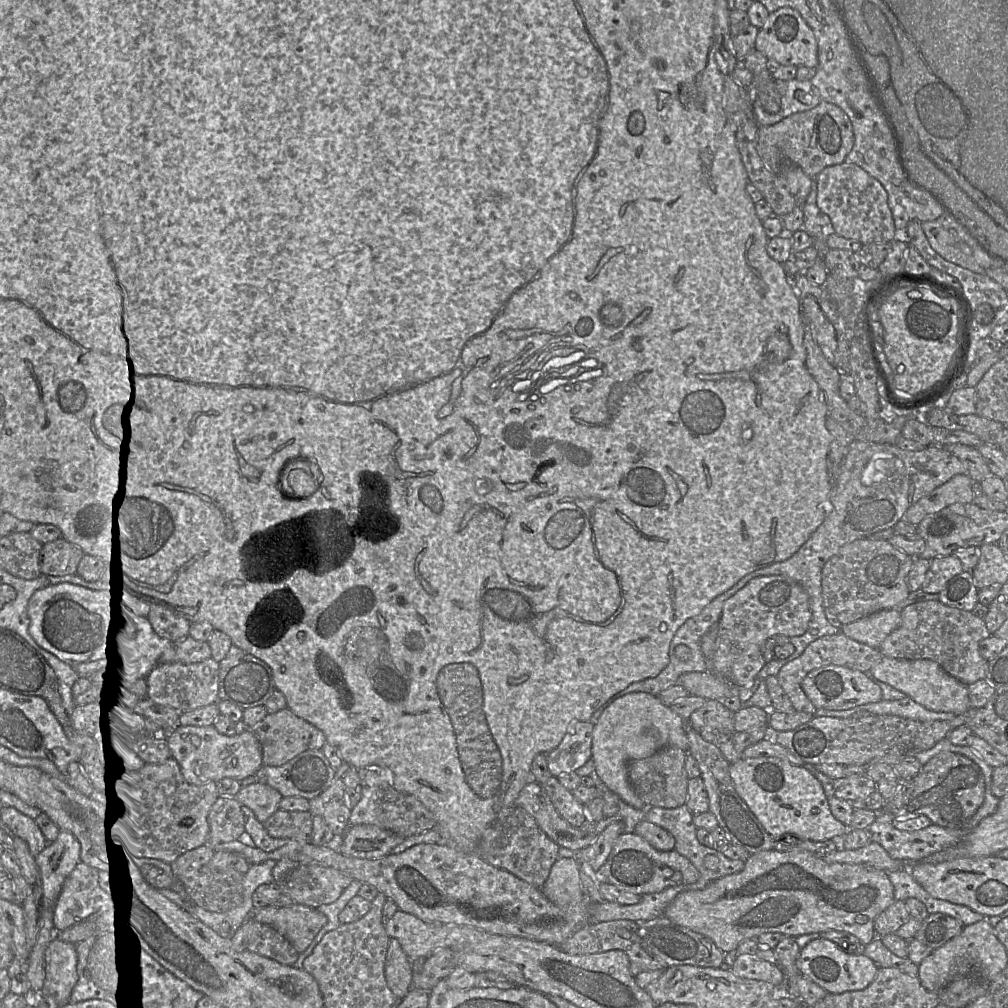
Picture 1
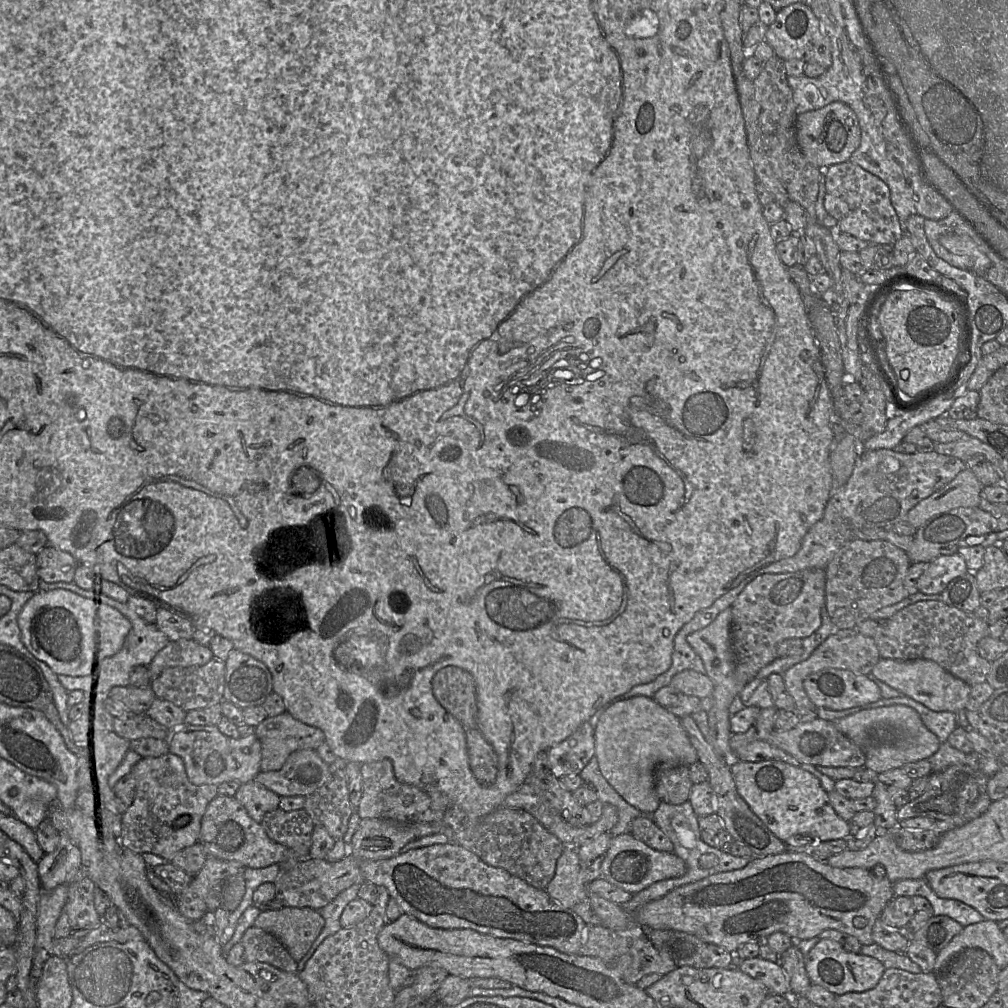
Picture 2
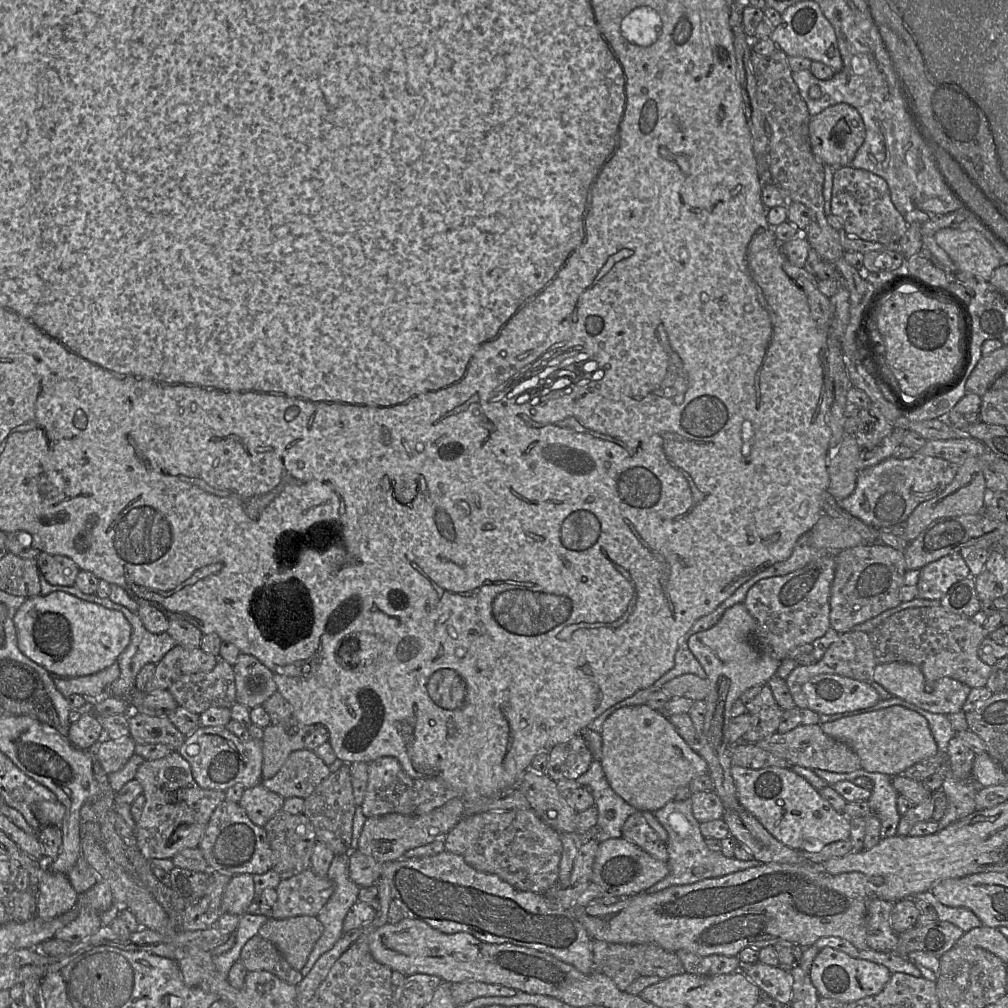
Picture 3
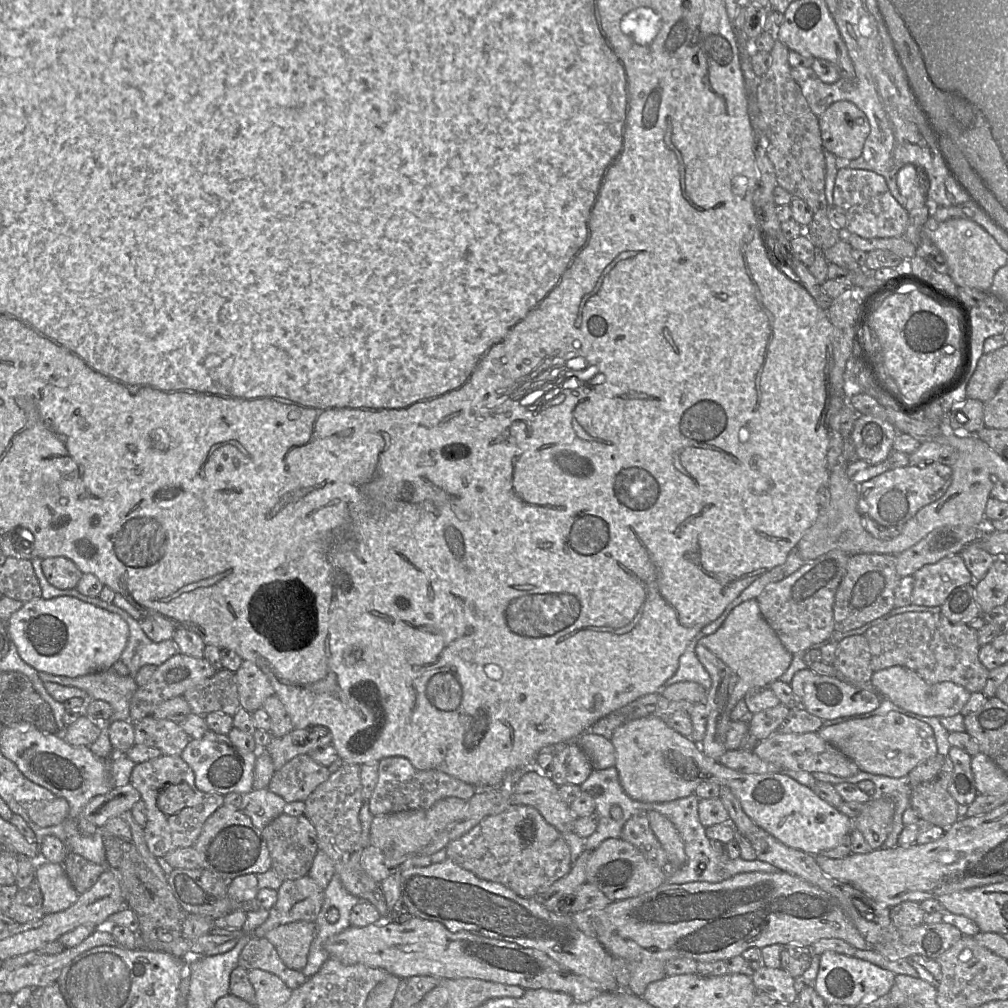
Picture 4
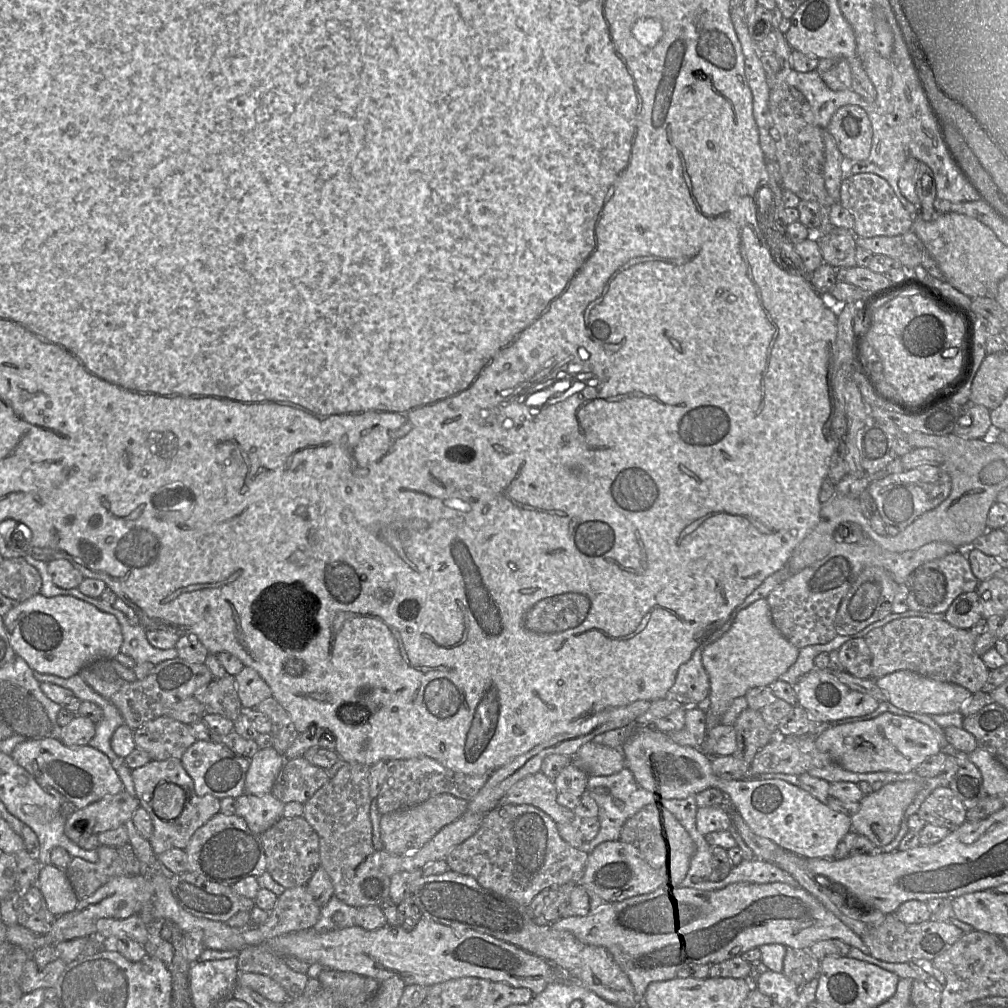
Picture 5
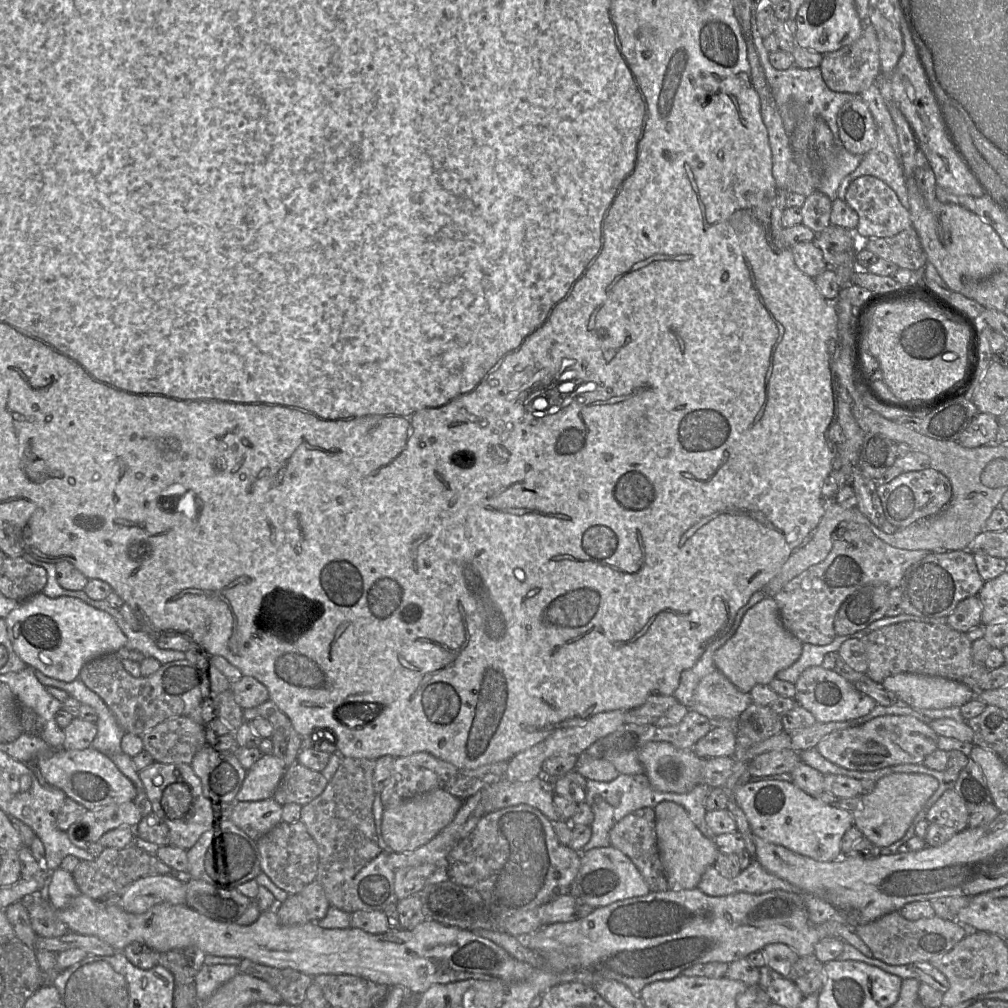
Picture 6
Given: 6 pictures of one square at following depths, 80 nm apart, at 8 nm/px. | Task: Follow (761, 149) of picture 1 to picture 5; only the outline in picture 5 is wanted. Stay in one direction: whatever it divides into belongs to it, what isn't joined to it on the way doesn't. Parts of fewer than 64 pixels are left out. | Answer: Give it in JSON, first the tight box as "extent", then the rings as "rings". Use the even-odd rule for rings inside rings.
{"extent":[826,105,873,161],"rings":[[[858,105],[840,107],[826,130],[834,137],[842,155],[852,161],[865,160],[871,151],[873,129],[867,112]]]}

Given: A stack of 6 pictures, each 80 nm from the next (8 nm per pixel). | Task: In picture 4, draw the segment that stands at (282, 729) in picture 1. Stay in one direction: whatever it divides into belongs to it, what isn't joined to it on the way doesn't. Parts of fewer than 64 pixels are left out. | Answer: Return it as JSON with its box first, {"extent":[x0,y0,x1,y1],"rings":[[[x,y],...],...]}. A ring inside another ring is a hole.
{"extent":[265,726,332,771],"rings":[[[325,726],[294,729],[282,737],[272,737],[265,750],[270,754],[275,771],[300,754],[309,754],[332,743],[331,731]]]}

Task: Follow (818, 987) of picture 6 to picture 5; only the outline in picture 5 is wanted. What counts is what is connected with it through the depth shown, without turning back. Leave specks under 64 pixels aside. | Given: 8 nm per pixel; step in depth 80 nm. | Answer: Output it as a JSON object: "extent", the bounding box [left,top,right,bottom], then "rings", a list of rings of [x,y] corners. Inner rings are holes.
{"extent":[782,948,820,987],"rings":[[[786,948],[782,973],[788,979],[801,987],[819,976],[820,960],[815,958],[809,950]]]}

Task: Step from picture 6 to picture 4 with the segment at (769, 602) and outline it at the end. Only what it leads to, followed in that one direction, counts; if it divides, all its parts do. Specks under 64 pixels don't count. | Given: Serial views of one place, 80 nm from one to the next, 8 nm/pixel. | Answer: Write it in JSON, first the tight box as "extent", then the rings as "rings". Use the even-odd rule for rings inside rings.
{"extent":[695,599,793,761],"rings":[[[756,599],[745,601],[735,607],[715,633],[698,640],[695,652],[711,678],[711,688],[706,696],[707,730],[700,748],[706,756],[719,761],[727,751],[726,736],[731,722],[730,714],[735,705],[751,688],[770,685],[778,680],[790,666],[793,655],[785,649],[775,631],[762,616]]]}

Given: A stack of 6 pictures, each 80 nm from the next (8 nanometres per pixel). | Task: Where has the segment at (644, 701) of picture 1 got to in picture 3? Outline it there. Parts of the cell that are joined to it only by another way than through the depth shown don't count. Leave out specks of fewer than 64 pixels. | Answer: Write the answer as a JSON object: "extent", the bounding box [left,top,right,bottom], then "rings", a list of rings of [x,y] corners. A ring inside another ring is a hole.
{"extent":[601,705,708,812],"rings":[[[648,705],[622,707],[601,729],[604,774],[613,791],[639,812],[655,812],[674,801],[679,788],[708,773],[708,764],[676,731],[669,718]]]}

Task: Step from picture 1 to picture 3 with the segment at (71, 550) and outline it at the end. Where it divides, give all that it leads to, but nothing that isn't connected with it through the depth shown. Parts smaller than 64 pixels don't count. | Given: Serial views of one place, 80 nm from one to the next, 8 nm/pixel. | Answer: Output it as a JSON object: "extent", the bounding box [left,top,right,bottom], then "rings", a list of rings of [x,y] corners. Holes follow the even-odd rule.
{"extent":[37,552,80,586],"rings":[[[41,552],[37,557],[37,566],[49,584],[73,586],[80,568],[69,557]]]}

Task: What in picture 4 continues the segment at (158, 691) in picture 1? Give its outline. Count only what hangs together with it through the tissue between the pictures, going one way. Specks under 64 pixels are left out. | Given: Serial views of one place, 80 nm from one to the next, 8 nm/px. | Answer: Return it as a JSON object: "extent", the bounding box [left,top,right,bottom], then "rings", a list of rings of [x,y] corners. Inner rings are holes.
{"extent":[183,668,241,717],"rings":[[[225,668],[187,690],[183,697],[192,713],[203,717],[211,712],[223,712],[233,717],[241,707],[235,673]]]}

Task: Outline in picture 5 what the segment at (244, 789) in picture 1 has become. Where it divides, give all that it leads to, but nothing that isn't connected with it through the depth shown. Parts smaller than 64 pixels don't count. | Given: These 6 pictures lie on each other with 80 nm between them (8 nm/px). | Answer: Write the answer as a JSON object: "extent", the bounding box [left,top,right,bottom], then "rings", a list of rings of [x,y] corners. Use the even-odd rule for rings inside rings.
{"extent":[235,793,285,834],"rings":[[[272,793],[259,796],[243,794],[237,798],[237,809],[235,814],[242,817],[253,832],[262,834],[283,817],[284,807],[285,804]]]}

